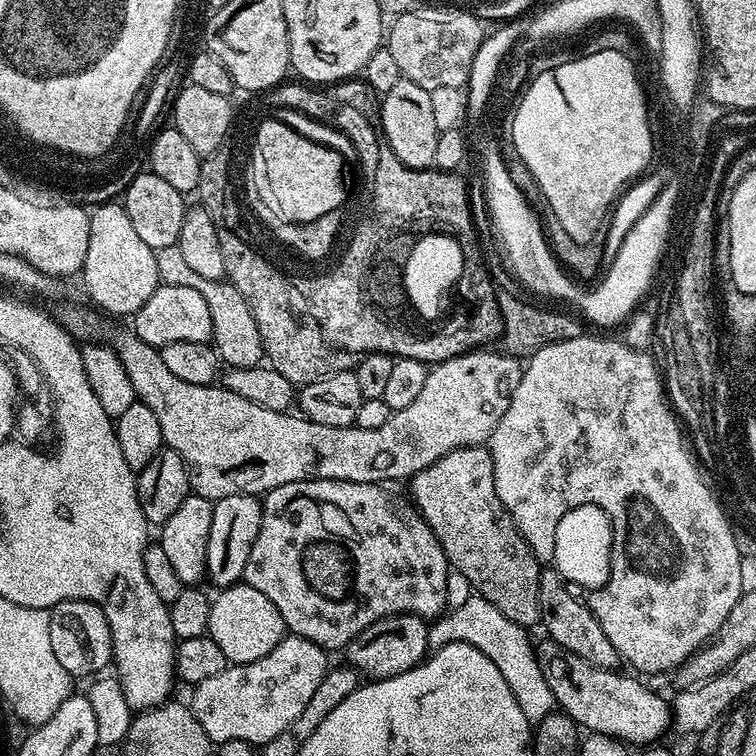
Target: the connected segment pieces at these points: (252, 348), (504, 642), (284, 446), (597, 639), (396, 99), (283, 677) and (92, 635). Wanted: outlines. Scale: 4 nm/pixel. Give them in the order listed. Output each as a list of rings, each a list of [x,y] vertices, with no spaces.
[[[175,244],[155,249],[155,253],[158,262],[158,278],[161,284],[190,286],[190,290],[198,290],[198,294],[206,298],[206,306],[210,310],[210,322],[212,323],[210,343],[216,349],[216,354],[221,361],[228,368],[257,367],[265,359],[264,347],[256,325],[258,317],[250,314],[250,306],[246,306],[246,298],[242,298],[242,294],[238,294],[236,287],[225,279],[202,278],[202,274],[197,274],[182,259],[182,250],[178,250]]]
[[[475,594],[468,596],[456,609],[453,607],[429,625],[429,649],[435,650],[462,641],[481,650],[482,654],[501,671],[529,723],[537,724],[555,709],[556,703],[553,692],[542,674],[540,663],[536,660],[535,645],[528,636],[529,631],[506,618],[492,602]]]
[[[492,350],[463,352],[461,356],[431,365],[426,386],[422,386],[418,398],[414,398],[406,410],[393,412],[390,418],[386,418],[386,423],[374,430],[362,430],[355,426],[322,426],[307,420],[303,414],[292,416],[291,411],[266,410],[266,406],[258,406],[258,402],[250,402],[242,398],[242,394],[234,394],[215,383],[138,384],[138,380],[135,386],[134,382],[130,383],[136,391],[137,401],[154,410],[166,447],[174,450],[178,458],[186,462],[188,482],[195,495],[213,502],[230,498],[230,494],[260,498],[265,492],[286,486],[286,482],[302,482],[313,478],[381,486],[387,485],[387,480],[407,481],[454,450],[487,445],[498,422],[502,422],[502,414],[506,414],[506,406],[510,406],[510,398],[514,398],[522,371],[521,361],[517,357],[500,350],[488,351]]]
[[[552,566],[545,567],[540,574],[538,582],[538,602],[540,603],[540,624],[545,628],[547,639],[552,640],[558,646],[562,646],[570,654],[581,656],[586,662],[590,662],[599,668],[621,667],[622,661],[618,650],[610,646],[610,638],[598,626],[598,618],[588,609],[583,599],[569,593],[566,581]]]
[[[401,77],[397,86],[383,93],[378,104],[382,138],[394,150],[394,154],[411,168],[430,168],[435,162],[440,131],[434,122],[432,94],[422,86]]]
[[[291,634],[285,635],[284,640],[278,642],[278,646],[274,646],[274,650],[270,650],[270,654],[266,654],[266,658],[258,658],[258,662],[229,664],[227,668],[222,670],[222,674],[214,674],[214,678],[206,678],[206,682],[195,685],[195,687],[191,689],[191,710],[198,718],[202,730],[206,730],[206,734],[212,739],[213,745],[219,746],[231,740],[241,740],[242,742],[250,742],[257,746],[263,746],[266,742],[270,742],[270,738],[278,738],[278,734],[282,734],[282,730],[286,730],[286,726],[290,726],[290,722],[294,722],[294,718],[298,718],[298,714],[302,714],[303,708],[306,707],[306,702],[310,702],[310,697],[314,695],[314,690],[318,690],[318,684],[322,682],[322,678],[328,673],[330,667],[328,656],[329,653],[325,651],[325,649],[318,647],[318,645],[310,642],[306,638]]]
[[[61,599],[50,610],[50,646],[54,654],[58,657],[58,662],[62,662],[62,670],[69,672],[73,678],[80,676],[95,677],[103,673],[104,667],[113,663],[112,659],[112,631],[106,622],[106,614],[89,600],[69,600]]]

